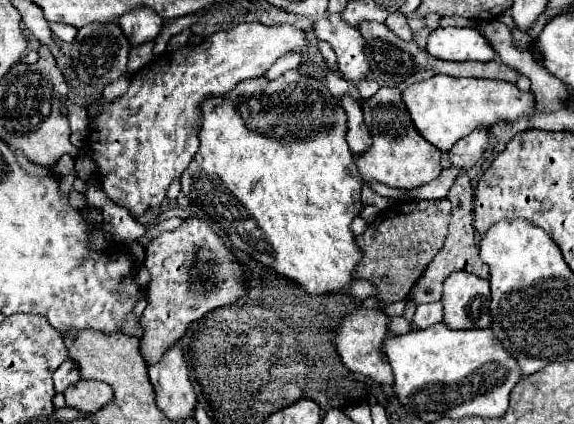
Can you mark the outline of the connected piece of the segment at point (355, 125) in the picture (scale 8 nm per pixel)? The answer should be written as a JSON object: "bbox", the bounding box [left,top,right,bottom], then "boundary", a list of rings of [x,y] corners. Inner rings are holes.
{"bbox":[340,95,370,155],"boundary":[[[344,95],[340,97],[340,105],[342,109],[346,111],[346,117],[348,117],[348,133],[346,133],[346,141],[352,149],[354,155],[366,151],[366,147],[370,147],[370,133],[364,125],[364,119],[362,119],[362,109],[360,109],[360,103],[356,103],[352,97]]]}

